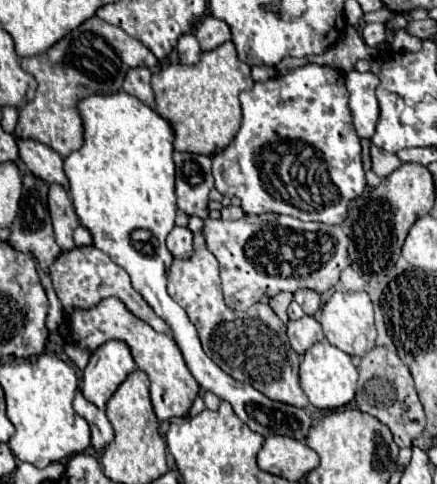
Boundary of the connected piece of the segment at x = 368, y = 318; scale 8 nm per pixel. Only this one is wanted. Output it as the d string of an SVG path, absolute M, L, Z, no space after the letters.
M333 293L329 303L321 309L321 319L319 319L323 333L327 341L347 355L357 355L363 357L375 347L375 325L373 325L373 305L367 293Z

